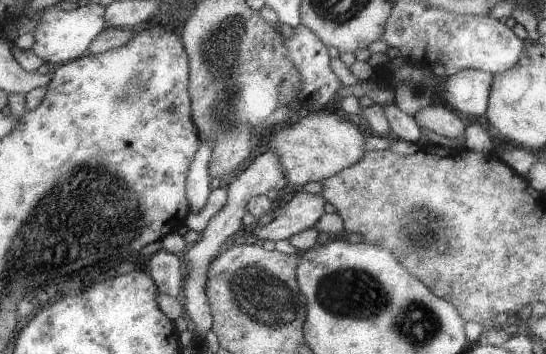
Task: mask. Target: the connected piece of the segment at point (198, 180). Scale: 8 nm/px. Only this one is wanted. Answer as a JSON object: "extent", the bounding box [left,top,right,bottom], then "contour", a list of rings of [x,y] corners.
{"extent":[187,137,214,213],"contour":[[[201,137],[201,149],[197,151],[193,165],[189,169],[187,195],[193,213],[202,211],[210,193],[211,177],[208,175],[208,163],[212,149],[214,149],[212,139]]]}

